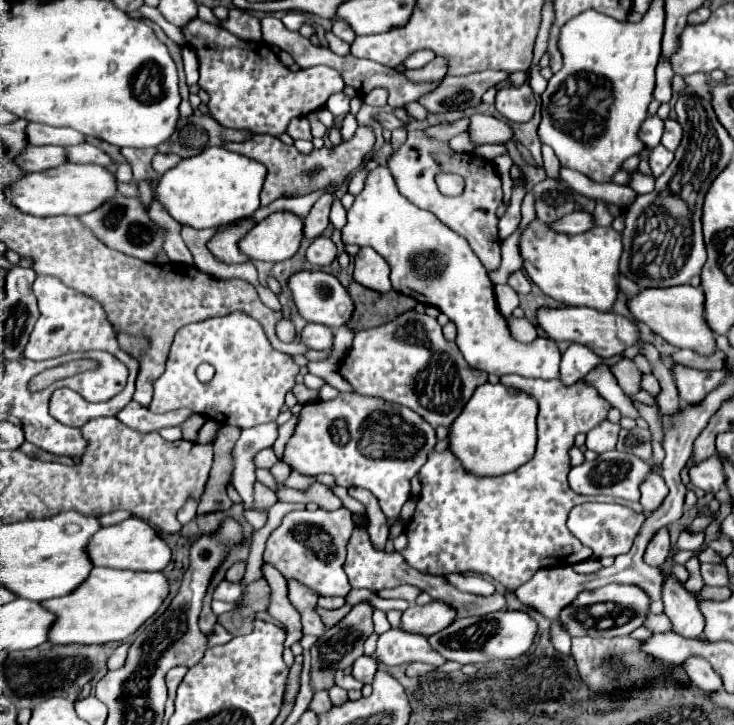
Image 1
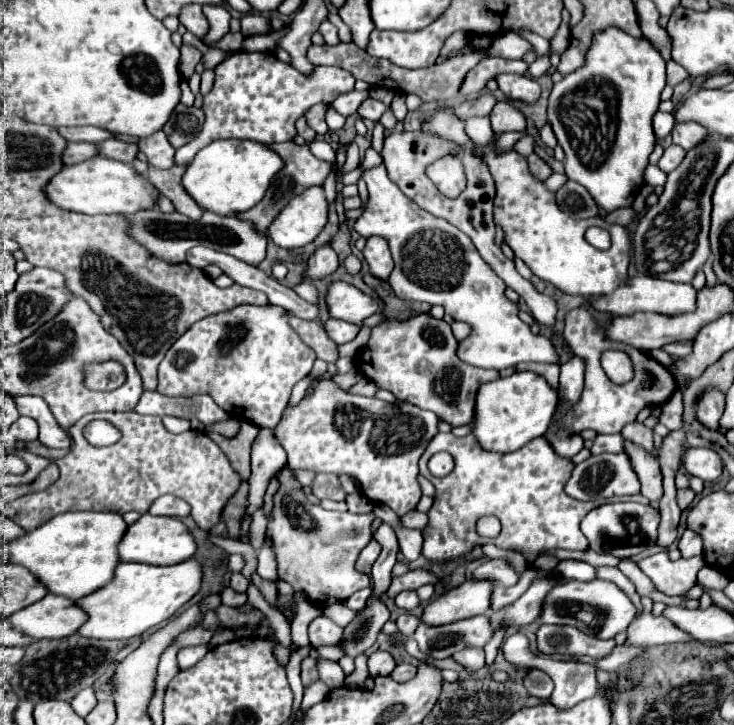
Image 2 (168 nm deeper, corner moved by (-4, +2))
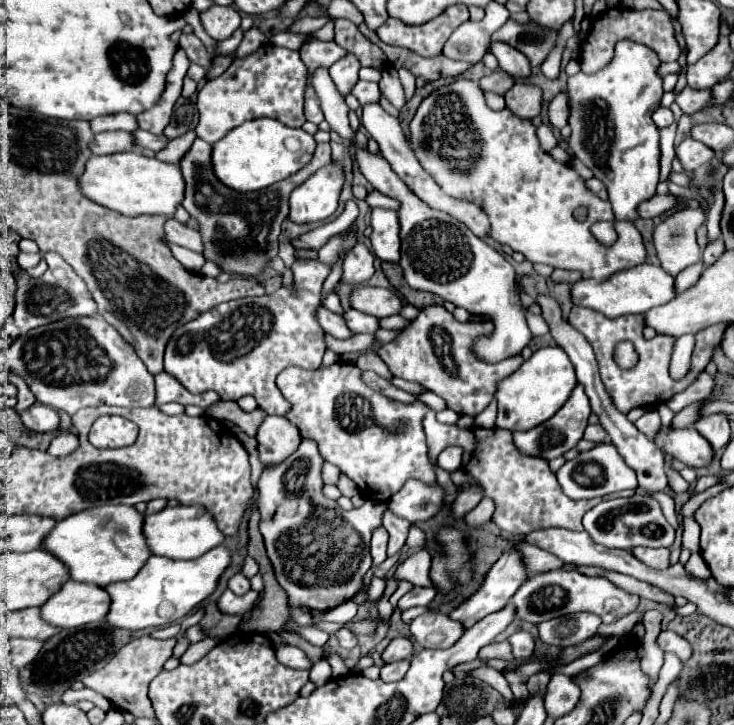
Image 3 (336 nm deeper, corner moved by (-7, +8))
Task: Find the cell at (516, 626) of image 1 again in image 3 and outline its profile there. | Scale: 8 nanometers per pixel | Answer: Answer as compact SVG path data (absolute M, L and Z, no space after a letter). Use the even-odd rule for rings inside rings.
M427 610L411 622L411 634L423 648L449 648L463 636L463 626L441 612Z

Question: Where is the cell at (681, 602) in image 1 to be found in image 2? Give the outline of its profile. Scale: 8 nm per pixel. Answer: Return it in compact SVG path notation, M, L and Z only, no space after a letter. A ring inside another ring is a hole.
M658 552L642 558L638 566L666 596L686 596L694 588L696 574L706 566L706 560L704 556L694 556L674 562L668 558L668 552Z

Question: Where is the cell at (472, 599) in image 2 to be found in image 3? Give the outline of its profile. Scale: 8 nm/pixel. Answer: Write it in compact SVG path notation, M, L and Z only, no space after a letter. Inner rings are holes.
M509 548L501 554L501 558L495 562L495 566L489 570L483 586L461 606L457 606L449 616L457 622L463 624L463 628L471 628L475 622L479 622L481 618L485 618L487 614L499 612L501 608L507 606L507 602L511 600L511 596L519 590L519 586L523 584L523 580L527 580L527 566L523 562L523 556L519 554L517 548Z

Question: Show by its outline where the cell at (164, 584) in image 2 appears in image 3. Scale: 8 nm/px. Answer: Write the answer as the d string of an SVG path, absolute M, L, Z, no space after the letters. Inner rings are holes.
M223 544L195 560L151 556L151 560L147 560L147 564L141 568L139 576L131 578L129 582L115 582L107 586L107 592L111 594L111 612L107 614L107 622L125 630L143 630L149 626L159 628L173 624L193 612L217 590L219 578L229 568L229 564L231 552Z

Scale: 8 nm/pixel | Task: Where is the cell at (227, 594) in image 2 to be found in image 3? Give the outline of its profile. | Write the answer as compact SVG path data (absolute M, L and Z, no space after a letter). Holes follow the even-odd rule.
M225 590L223 596L217 600L217 608L223 612L223 614L237 614L237 616L243 616L245 612L249 612L255 604L255 600L259 598L257 592L249 590L245 596L235 596L233 592Z

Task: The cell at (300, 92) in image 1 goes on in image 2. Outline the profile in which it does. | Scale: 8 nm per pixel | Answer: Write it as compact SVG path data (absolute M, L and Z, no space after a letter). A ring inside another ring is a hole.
M238 50L222 64L216 66L214 88L204 96L202 110L206 122L196 140L178 148L174 160L178 166L190 164L198 150L214 140L238 138L254 140L262 144L290 142L296 136L294 122L314 104L332 102L338 94L350 92L354 88L352 74L338 66L316 66L310 74L302 74L292 64L276 58L274 52L246 52Z

